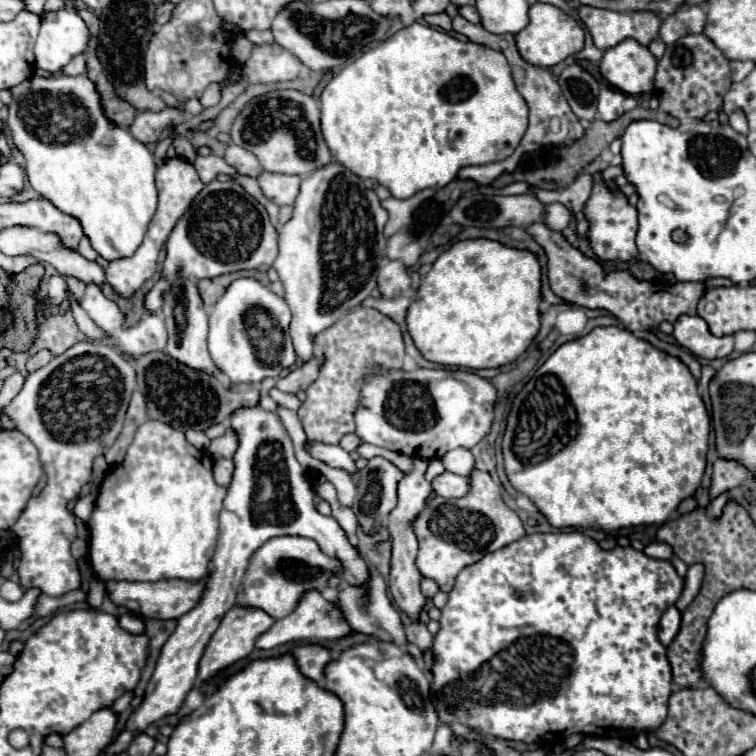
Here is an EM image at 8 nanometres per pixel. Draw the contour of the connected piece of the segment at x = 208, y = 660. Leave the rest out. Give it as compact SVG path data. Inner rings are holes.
M232 607L220 621L220 627L216 629L216 633L212 635L202 659L200 659L200 677L208 679L212 677L216 671L248 657L254 649L254 641L258 635L262 635L264 631L268 631L268 627L272 627L274 619L270 615L264 615L264 611L248 611L248 607Z

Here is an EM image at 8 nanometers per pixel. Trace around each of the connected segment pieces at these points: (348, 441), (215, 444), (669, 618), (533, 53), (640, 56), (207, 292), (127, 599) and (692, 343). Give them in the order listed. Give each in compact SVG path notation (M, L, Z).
M348 433L348 435L344 435L342 441L340 441L340 447L346 449L348 453L354 453L360 445L362 445L362 439L360 439L356 433Z
M228 429L228 431L226 431L226 435L222 435L222 437L218 437L218 439L214 439L214 441L210 443L208 453L210 453L214 459L218 459L218 457L230 459L230 457L234 455L236 447L238 447L238 441L236 441L236 437L234 437L232 429Z
M670 605L670 607L664 611L664 615L662 615L662 619L660 619L660 625L658 625L660 643L664 643L664 647L666 647L666 645L676 637L678 629L680 629L680 611L678 611L674 605Z
M534 3L528 15L530 23L516 33L516 47L524 61L538 67L552 67L584 47L584 29L576 23L576 19L566 17L562 9L548 3Z
M624 39L616 47L604 51L600 61L600 75L618 91L640 95L652 91L656 73L656 59L648 47L634 39Z
M252 269L252 271L236 271L236 273L220 275L220 277L214 277L214 279L200 279L200 281L198 281L200 299L204 299L204 305L206 305L206 307L214 305L214 303L224 295L224 289L226 289L234 279L240 279L240 277L252 277L252 279L260 281L262 285L270 285L266 273L260 273L260 271L256 271L256 269Z
M204 575L200 581L184 581L184 579L164 579L156 583L128 583L128 581L114 581L108 583L108 595L116 605L128 607L138 617L150 617L150 619L178 619L184 613L188 613L204 595L204 583L208 575Z
M680 315L674 323L674 339L692 351L696 357L704 359L722 359L728 357L734 349L734 337L724 335L716 337L708 331L708 325L698 315Z

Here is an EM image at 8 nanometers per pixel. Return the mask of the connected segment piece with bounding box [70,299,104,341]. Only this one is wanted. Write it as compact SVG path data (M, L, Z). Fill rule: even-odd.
M72 299L70 303L70 309L74 313L74 319L76 319L76 325L78 329L92 341L104 341L104 335L100 335L100 327L96 327L96 323L92 323L92 319L88 319L88 313Z

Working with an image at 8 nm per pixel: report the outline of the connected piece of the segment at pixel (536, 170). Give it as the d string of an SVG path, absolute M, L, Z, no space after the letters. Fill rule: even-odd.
M636 107L632 111L626 111L624 115L620 115L620 119L612 121L612 123L604 123L600 119L594 119L590 123L590 127L586 129L586 135L578 141L574 141L572 145L560 145L560 147L542 147L540 151L536 153L530 153L526 157L522 157L520 165L516 171L512 173L504 173L500 175L492 185L494 187L504 187L504 185L510 185L514 181L524 181L528 185L534 185L534 187L540 187L540 189L566 189L572 185L572 181L582 173L582 169L592 163L600 153L602 149L606 149L614 139L622 137L624 129L632 123L632 121L638 121L638 119L654 119L658 123L664 123L664 125L670 125L670 127L678 127L680 121L674 119L672 115L664 113L664 111L652 111L652 109L644 109L644 107Z

